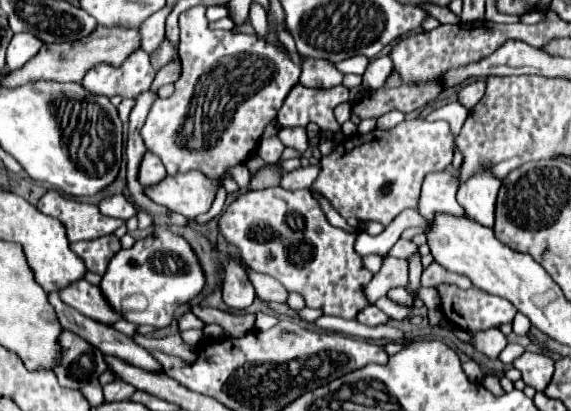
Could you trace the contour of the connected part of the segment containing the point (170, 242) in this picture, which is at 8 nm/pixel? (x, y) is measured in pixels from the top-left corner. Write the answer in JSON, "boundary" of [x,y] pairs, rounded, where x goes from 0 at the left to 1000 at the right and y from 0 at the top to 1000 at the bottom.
{"boundary":[[[256,221],[256,231],[238,236],[238,255],[228,275],[228,314],[224,314],[224,343],[221,343],[224,455],[228,455],[228,470],[235,474],[238,494],[266,523],[266,533],[273,543],[273,567],[259,582],[238,586],[228,606],[210,606],[193,630],[193,645],[189,645],[186,664],[179,669],[175,708],[186,723],[186,732],[193,737],[193,747],[214,766],[214,776],[221,776],[235,791],[266,791],[273,800],[284,800],[284,796],[298,791],[298,781],[305,771],[305,752],[312,742],[333,737],[333,727],[354,708],[361,684],[357,684],[350,640],[347,640],[336,601],[329,596],[329,586],[305,572],[294,557],[294,547],[308,543],[312,523],[305,523],[298,513],[291,513],[291,523],[287,523],[287,509],[280,509],[263,484],[256,484],[256,474],[249,465],[252,455],[242,445],[242,392],[249,392],[249,377],[256,372],[245,314],[249,314],[256,280],[263,270],[263,251],[270,251],[273,236],[277,231],[270,231],[266,221]]]}

